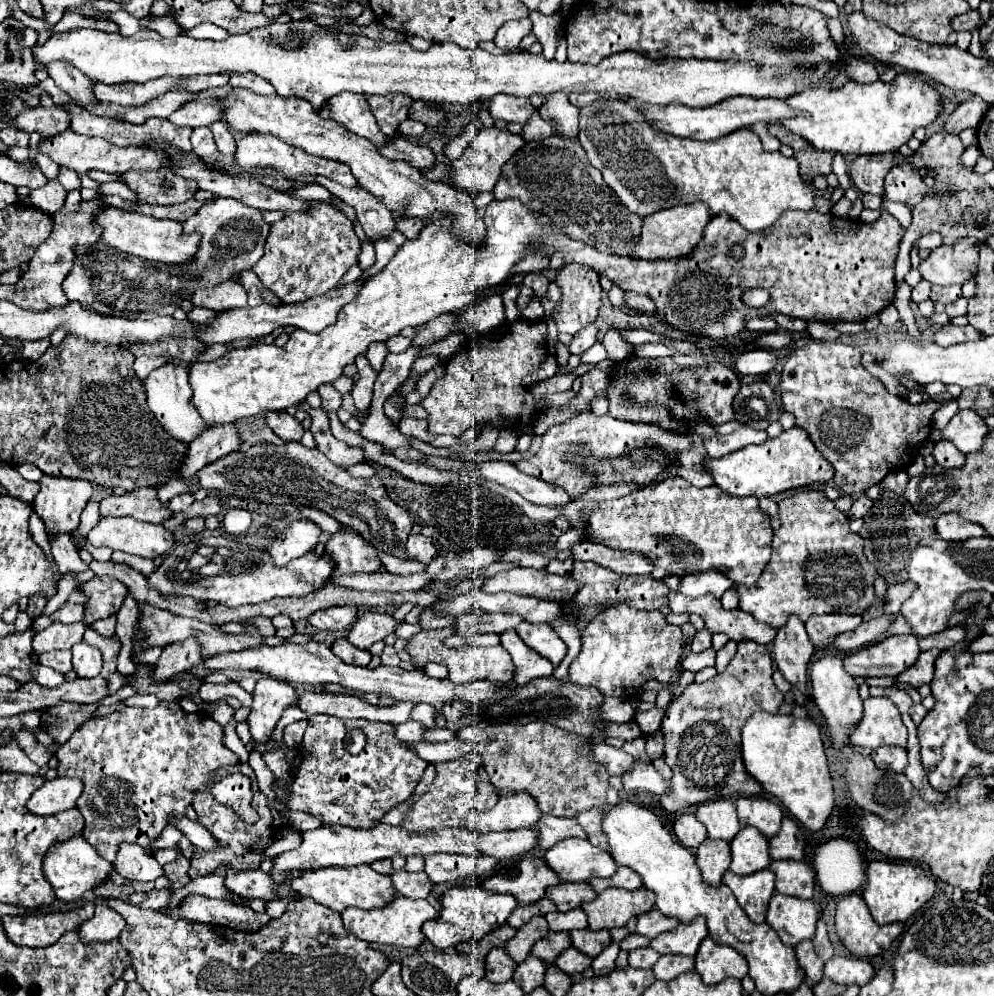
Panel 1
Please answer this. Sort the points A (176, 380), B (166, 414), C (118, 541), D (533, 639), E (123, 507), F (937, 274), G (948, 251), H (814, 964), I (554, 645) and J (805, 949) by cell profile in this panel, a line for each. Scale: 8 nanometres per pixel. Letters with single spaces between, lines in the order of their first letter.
A B
C
D I
E
F G
H J

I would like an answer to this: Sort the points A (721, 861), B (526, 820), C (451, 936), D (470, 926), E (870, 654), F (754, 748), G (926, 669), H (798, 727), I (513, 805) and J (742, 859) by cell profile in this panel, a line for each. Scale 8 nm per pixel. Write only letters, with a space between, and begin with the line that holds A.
A
B I
C D
E
F H
G
J

